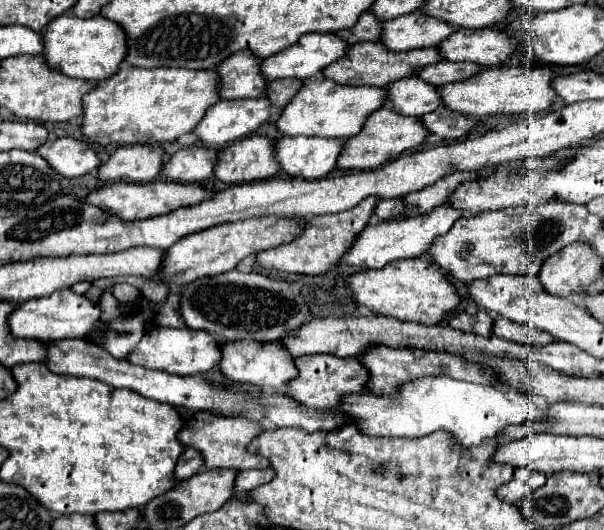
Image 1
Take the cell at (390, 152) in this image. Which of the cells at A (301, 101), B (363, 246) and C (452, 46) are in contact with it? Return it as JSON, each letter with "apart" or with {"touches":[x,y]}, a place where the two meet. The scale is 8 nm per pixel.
{"A":{"touches":[363,124]},"B":"apart","C":"apart"}

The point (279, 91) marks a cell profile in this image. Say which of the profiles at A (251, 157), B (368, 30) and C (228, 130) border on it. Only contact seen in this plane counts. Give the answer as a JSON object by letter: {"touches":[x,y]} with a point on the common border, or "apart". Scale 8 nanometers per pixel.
{"A":"apart","B":"apart","C":{"touches":[268,100]}}

